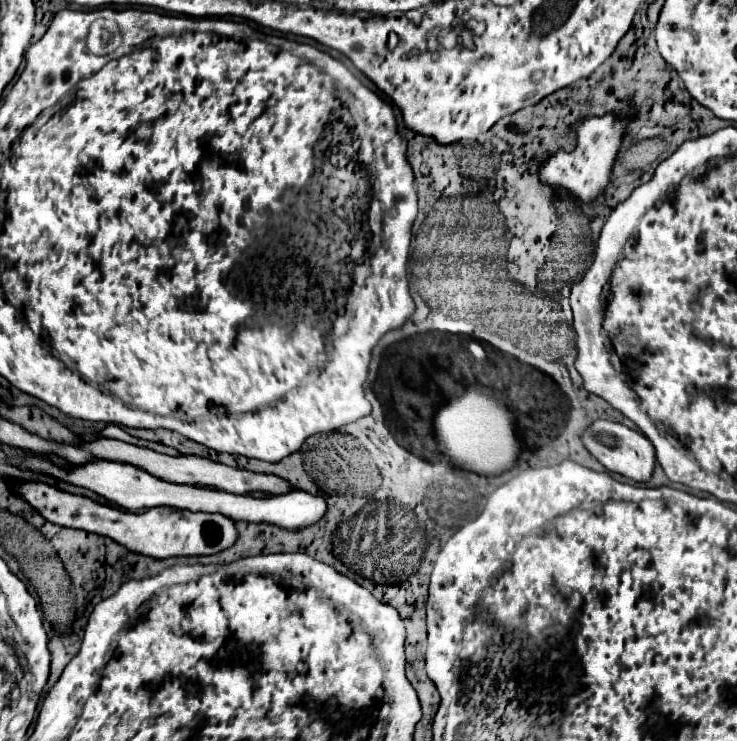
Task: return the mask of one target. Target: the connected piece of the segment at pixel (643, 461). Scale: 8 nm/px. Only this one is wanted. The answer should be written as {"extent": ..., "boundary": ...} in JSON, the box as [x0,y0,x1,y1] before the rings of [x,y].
{"extent":[580,420,656,482],"boundary":[[[596,420],[586,428],[586,432],[580,438],[582,438],[584,448],[592,454],[592,458],[596,458],[606,470],[622,474],[626,478],[632,478],[636,482],[646,482],[652,476],[652,470],[656,464],[654,446],[650,444],[650,440],[642,432],[630,430],[618,422]]]}

